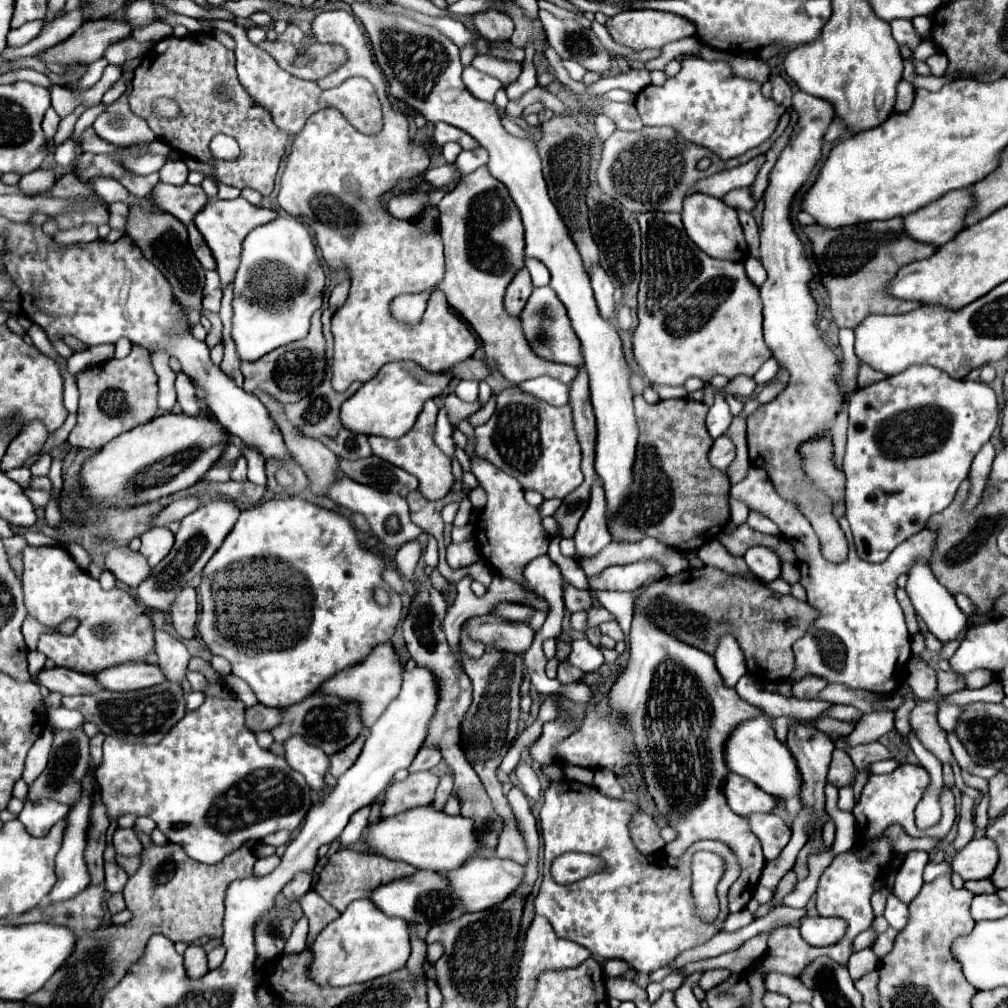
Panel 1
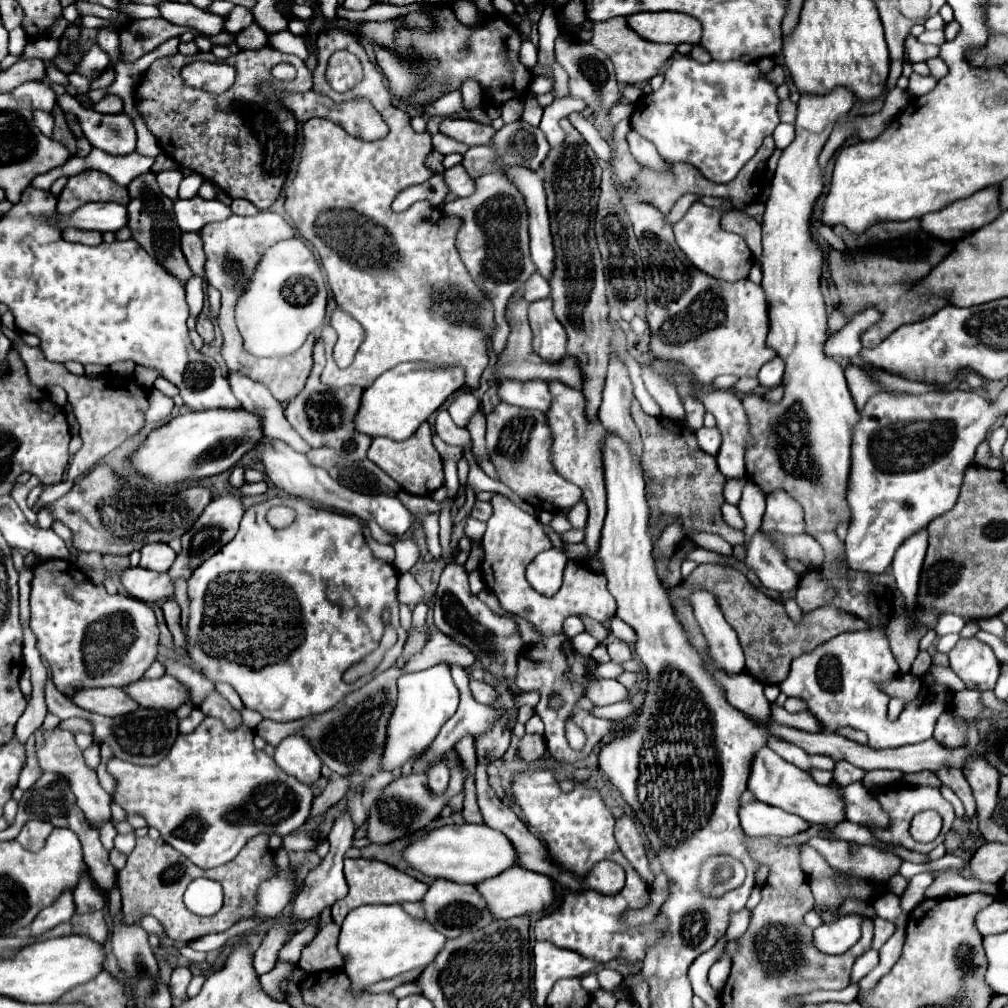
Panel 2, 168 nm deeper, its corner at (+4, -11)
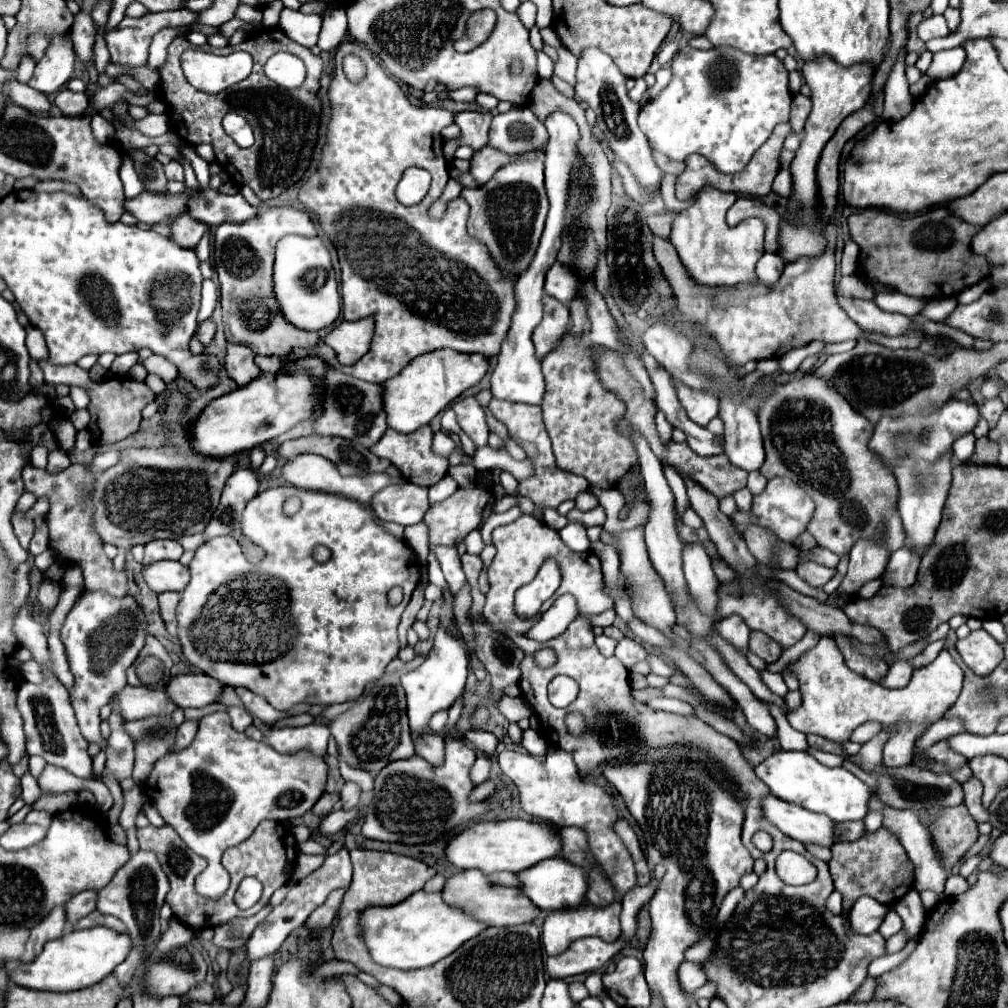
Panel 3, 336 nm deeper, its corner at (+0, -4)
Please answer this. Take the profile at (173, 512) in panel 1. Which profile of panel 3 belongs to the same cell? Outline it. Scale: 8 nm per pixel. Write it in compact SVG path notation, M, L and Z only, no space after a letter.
M172 449L120 451L120 461L96 477L96 489L90 493L94 503L94 531L104 543L120 549L132 549L138 543L144 545L154 539L182 539L184 533L202 533L218 507L222 487L230 475L222 465L234 467L234 459L186 459Z

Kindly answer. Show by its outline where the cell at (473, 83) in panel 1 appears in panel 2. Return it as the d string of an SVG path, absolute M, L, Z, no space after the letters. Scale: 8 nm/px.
M459 90L444 94L442 98L438 98L436 102L424 106L424 114L428 116L452 116L460 112L463 109L462 98Z

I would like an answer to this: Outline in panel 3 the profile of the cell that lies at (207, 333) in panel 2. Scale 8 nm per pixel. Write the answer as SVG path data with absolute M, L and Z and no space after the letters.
M206 319L204 323L198 325L198 339L200 339L204 345L208 345L208 343L214 339L214 333L216 333L216 325L214 325L212 319Z

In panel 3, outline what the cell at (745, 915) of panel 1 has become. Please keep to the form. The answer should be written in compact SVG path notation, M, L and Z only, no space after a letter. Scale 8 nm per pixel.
M684 961L678 969L678 979L684 991L692 993L694 989L698 989L700 985L706 983L706 973L702 973L702 965L694 963L694 961Z

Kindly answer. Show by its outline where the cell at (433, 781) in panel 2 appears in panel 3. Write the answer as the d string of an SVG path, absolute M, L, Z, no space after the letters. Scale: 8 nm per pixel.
M422 733L416 737L416 755L426 759L430 765L444 765L444 739L434 733Z

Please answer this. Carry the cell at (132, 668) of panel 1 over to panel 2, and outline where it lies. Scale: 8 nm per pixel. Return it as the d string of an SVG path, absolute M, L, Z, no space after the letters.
M168 674L156 680L138 680L126 686L126 692L130 692L130 696L134 696L134 700L144 708L166 708L170 712L190 700L186 686Z

